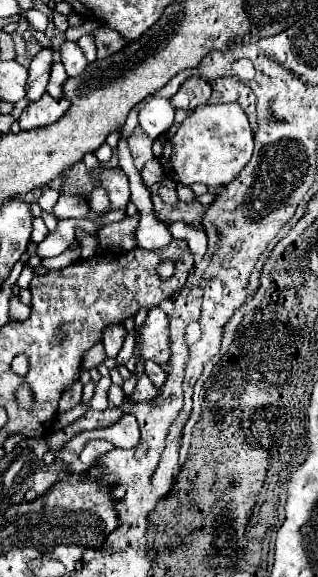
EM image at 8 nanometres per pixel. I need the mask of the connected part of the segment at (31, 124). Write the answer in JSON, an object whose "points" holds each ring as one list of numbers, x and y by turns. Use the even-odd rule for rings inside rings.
{"points":[[44,93,38,101,30,103,24,109,24,113,20,115,18,123,20,123,20,127,24,131,36,129,36,127,44,127,44,125,56,123,68,109,70,109,70,101,66,97,54,99,48,93]]}

